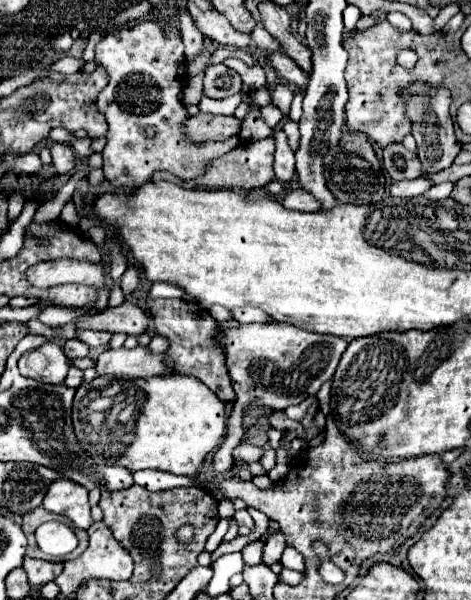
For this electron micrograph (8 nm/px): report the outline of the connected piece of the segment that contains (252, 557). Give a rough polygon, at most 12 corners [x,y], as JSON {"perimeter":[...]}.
{"perimeter":[[262,542],[246,544],[242,550],[248,566],[262,562]]}

